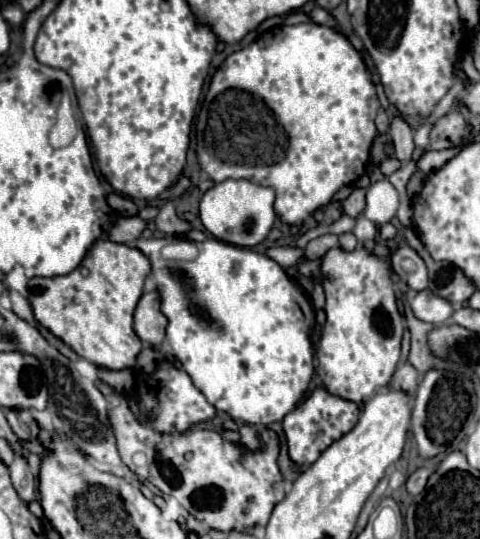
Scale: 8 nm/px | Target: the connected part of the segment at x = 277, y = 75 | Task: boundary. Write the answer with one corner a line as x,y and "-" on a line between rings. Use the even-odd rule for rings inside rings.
307,22
307,24
295,24
295,26
277,26
265,34
261,34
251,46
233,52
231,56
225,58
225,62
217,68
215,76
211,78
207,96
201,104
199,116
197,116
197,158
199,158
199,166
203,172
209,174
209,178
213,182
223,182
227,178
247,178
255,184
261,186
271,186
277,194
275,198
275,212
277,216
285,222
285,224
301,224
305,218
309,218
317,208
327,206
329,200
333,198
333,194
341,188
347,186
351,182
355,182
367,166
369,160
369,150
373,144
373,138
377,134
375,130
375,116
381,108
375,84
371,82
371,74
367,64
363,62
361,54
349,44
349,40
331,26
321,26
315,22

